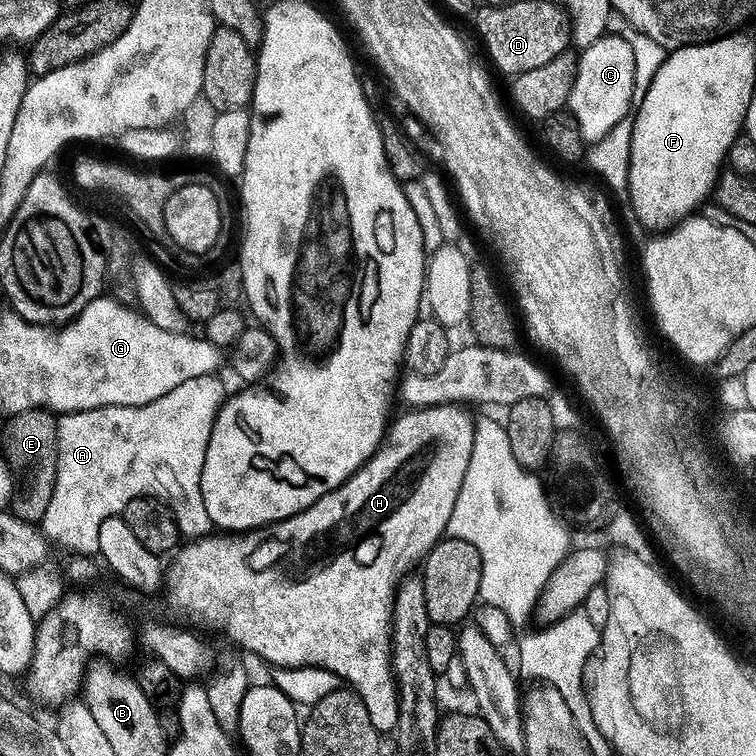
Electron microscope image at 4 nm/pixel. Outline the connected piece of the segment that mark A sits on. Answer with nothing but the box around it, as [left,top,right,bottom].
[38,374,226,557]

